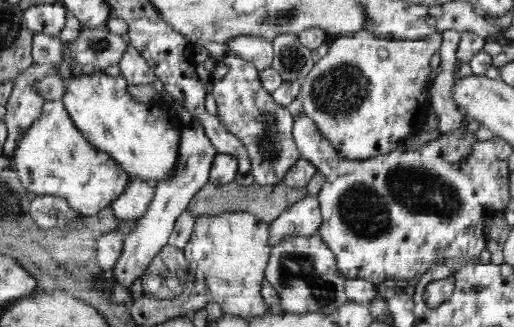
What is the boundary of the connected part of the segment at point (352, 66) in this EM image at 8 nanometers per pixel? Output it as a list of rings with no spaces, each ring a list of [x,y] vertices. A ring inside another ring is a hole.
[[[365,30],[336,38],[330,44],[327,54],[315,63],[309,74],[304,76],[303,80],[299,82],[299,94],[303,99],[304,113],[313,120],[315,125],[317,125],[319,132],[331,142],[332,146],[340,153],[340,156],[347,157],[348,160],[361,161],[363,158],[378,157],[395,150],[399,142],[402,142],[407,136],[415,133],[418,128],[420,128],[424,116],[431,110],[430,100],[428,98],[430,93],[428,90],[430,89],[430,86],[432,85],[431,81],[434,80],[434,76],[438,73],[438,70],[433,70],[429,60],[431,60],[432,54],[435,54],[437,50],[440,50],[441,42],[442,34],[440,32],[427,35],[425,39],[419,39],[418,41],[379,39],[375,36],[370,36]]]

